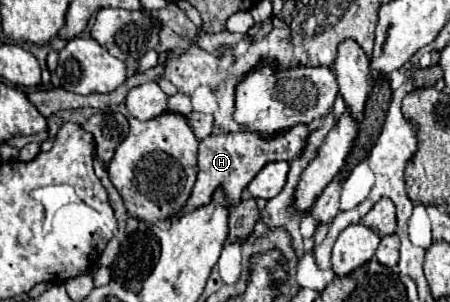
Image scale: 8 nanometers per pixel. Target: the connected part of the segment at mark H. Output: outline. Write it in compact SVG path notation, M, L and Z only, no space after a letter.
M292 127L292 131L284 131L284 135L276 135L276 139L260 139L260 135L252 131L240 131L230 135L210 135L204 141L200 141L198 149L198 181L192 189L192 195L182 209L182 213L196 209L200 205L206 205L212 199L212 193L222 187L230 199L230 203L238 201L242 191L248 187L248 183L256 177L256 173L270 161L292 161L302 155L306 147L306 139L312 133L310 127Z

